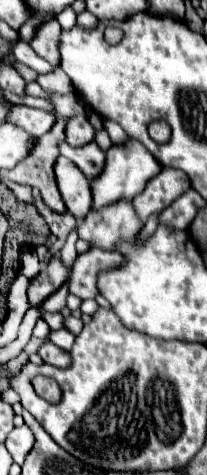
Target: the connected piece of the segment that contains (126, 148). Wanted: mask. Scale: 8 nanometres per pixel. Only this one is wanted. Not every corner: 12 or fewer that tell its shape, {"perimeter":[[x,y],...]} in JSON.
{"perimeter":[[136,140],[112,144],[94,208],[132,200],[160,172]]}

